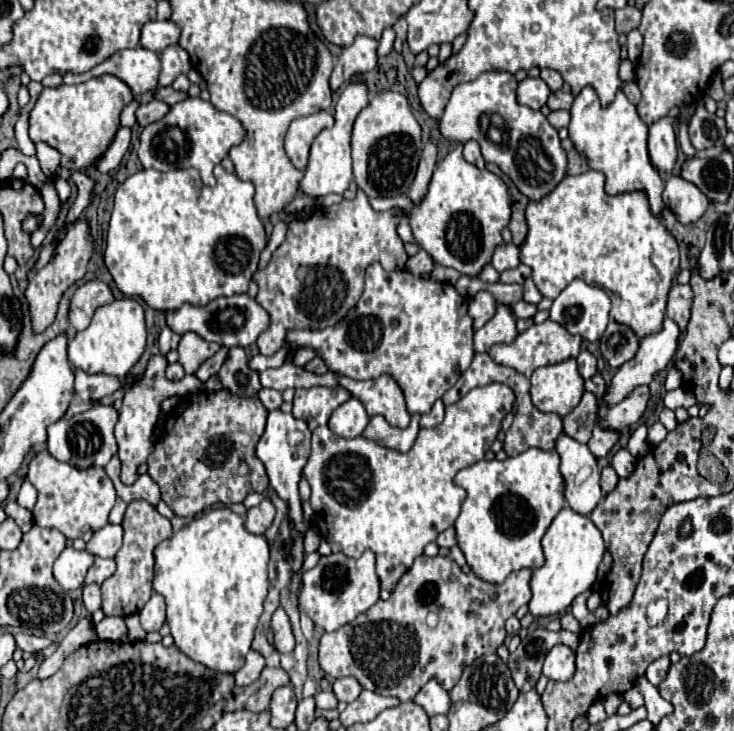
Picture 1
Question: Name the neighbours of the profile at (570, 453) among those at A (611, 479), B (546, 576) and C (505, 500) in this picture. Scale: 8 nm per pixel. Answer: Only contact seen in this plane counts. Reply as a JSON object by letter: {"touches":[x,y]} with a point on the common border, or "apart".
{"A":{"touches":[599,484]},"B":{"touches":[576,511]},"C":{"touches":[562,475]}}

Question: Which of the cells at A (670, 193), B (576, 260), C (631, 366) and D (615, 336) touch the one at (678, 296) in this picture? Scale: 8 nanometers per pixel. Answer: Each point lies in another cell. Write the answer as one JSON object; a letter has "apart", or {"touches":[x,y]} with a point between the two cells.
{"A":"apart","B":{"touches":[667,298]},"C":{"touches":[676,324]},"D":"apart"}

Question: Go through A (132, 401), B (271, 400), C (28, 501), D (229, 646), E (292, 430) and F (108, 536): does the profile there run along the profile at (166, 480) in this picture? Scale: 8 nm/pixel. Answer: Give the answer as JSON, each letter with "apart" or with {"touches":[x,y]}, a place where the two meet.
{"A":{"touches":[191,394]},"B":{"touches":[262,402]},"C":"apart","D":{"touches":[209,509]},"E":{"touches":[255,450]},"F":"apart"}

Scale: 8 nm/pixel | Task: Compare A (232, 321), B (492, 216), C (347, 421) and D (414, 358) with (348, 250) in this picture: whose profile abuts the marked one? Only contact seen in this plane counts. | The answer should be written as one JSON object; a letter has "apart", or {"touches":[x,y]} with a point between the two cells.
{"A":{"touches":[268,318]},"B":{"touches":[383,210]},"C":"apart","D":{"touches":[307,329]}}

